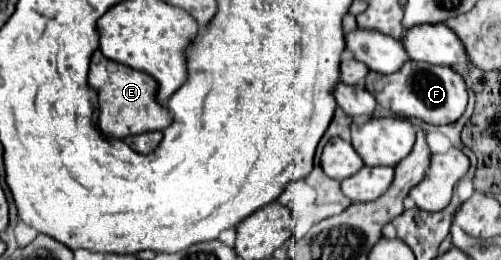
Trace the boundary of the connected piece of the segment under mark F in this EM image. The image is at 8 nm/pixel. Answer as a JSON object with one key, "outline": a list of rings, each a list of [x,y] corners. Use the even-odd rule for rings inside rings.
{"outline":[[[407,62],[397,74],[377,74],[369,72],[367,90],[377,98],[379,106],[405,116],[419,118],[429,124],[453,124],[457,122],[467,108],[467,86],[465,80],[451,68],[429,66],[425,62]]]}

